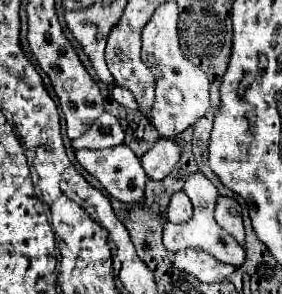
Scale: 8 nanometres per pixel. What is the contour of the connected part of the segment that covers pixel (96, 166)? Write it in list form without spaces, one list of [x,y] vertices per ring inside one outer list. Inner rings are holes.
[[[119,144],[115,148],[105,148],[105,150],[77,150],[75,156],[77,156],[77,162],[93,178],[97,178],[101,182],[101,186],[107,190],[109,196],[117,198],[119,202],[127,202],[127,204],[137,204],[139,200],[143,200],[147,174],[143,170],[139,158],[135,156],[135,152],[129,146]]]

